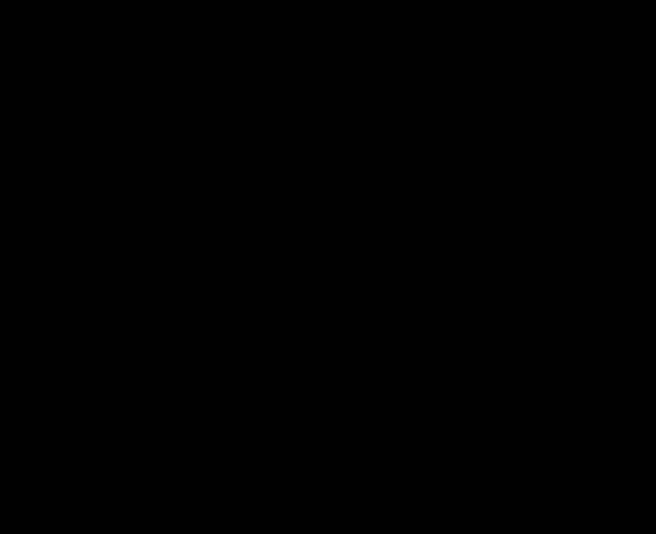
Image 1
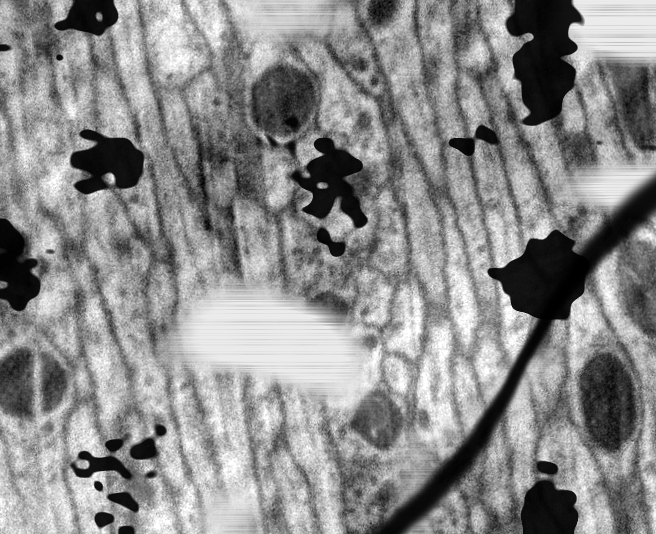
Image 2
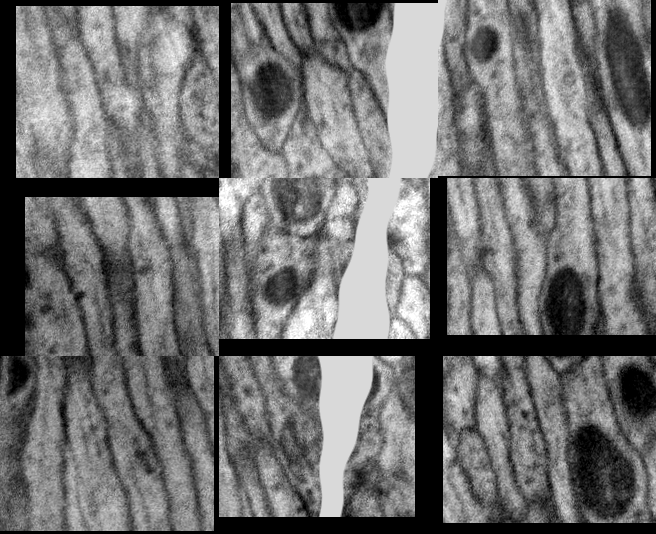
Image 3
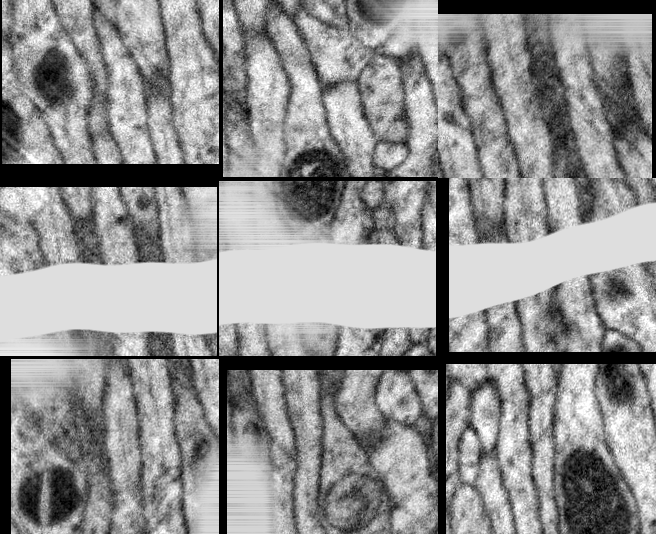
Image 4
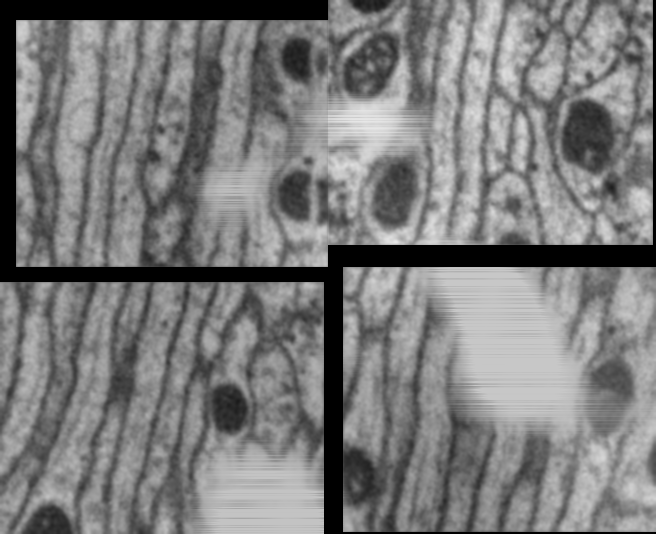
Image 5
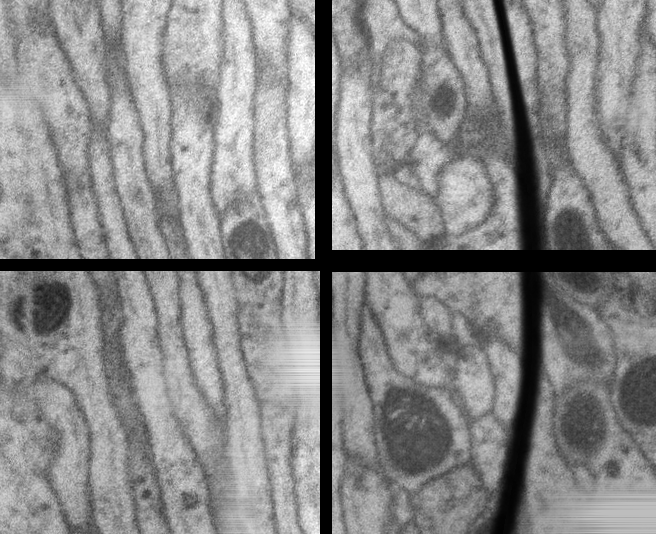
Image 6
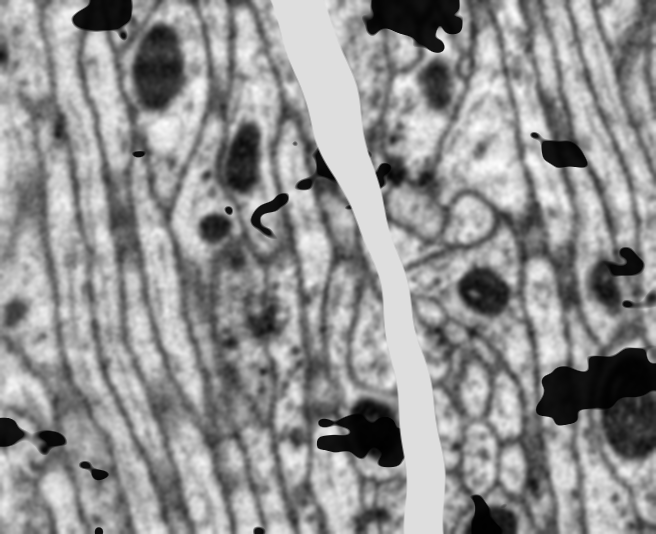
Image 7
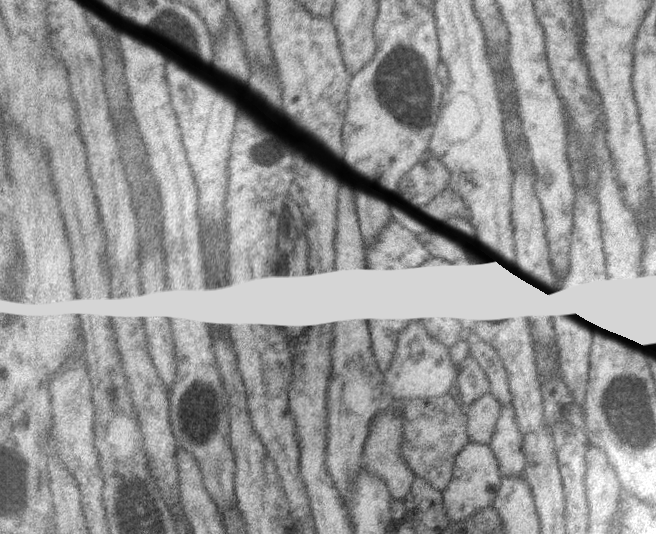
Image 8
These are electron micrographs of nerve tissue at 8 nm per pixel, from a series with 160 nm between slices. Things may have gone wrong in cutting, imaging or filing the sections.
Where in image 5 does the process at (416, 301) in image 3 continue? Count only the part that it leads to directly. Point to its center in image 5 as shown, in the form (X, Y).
(544, 75)

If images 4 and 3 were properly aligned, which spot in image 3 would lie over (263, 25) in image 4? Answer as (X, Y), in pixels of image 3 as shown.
(258, 33)

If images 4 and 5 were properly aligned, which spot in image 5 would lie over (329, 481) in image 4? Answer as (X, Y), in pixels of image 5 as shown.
(24, 192)

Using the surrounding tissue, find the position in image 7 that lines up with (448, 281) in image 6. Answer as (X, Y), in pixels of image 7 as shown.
(437, 274)

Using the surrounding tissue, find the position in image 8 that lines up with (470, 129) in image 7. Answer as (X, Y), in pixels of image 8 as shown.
(442, 129)

